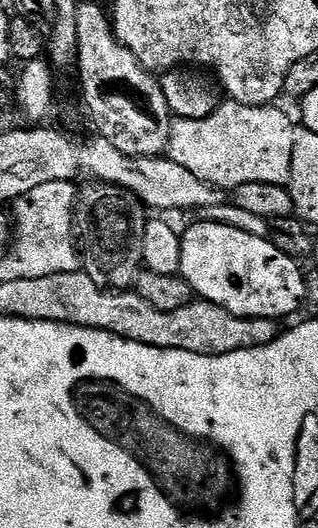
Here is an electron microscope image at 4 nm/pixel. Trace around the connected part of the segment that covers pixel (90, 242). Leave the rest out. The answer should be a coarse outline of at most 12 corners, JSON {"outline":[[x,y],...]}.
{"outline":[[89,181],[73,237],[95,285],[128,291],[143,270],[147,208]]}

